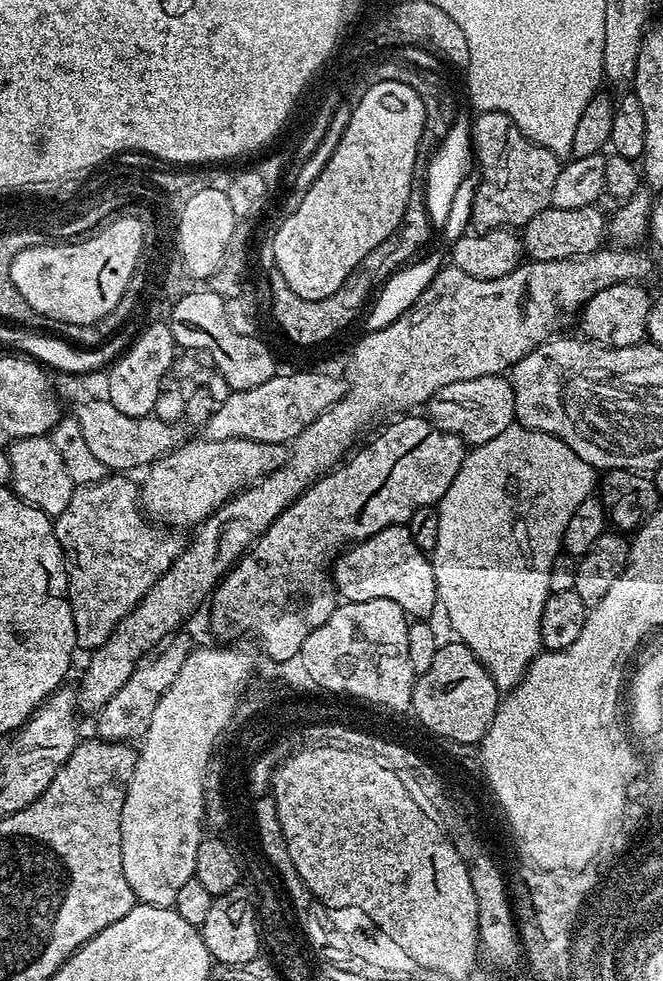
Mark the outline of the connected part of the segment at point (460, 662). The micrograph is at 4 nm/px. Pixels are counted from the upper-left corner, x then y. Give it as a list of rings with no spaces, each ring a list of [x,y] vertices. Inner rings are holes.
[[[441,643],[430,670],[416,678],[416,685],[412,687],[411,710],[417,721],[437,734],[444,733],[457,740],[475,740],[484,736],[500,702],[493,696],[492,683],[485,675],[480,659],[464,644]]]

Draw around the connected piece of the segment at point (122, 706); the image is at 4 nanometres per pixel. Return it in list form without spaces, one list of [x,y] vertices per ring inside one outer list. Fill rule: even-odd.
[[[180,630],[155,655],[137,664],[134,674],[130,674],[130,678],[126,678],[126,686],[122,686],[122,690],[118,690],[118,694],[114,694],[114,698],[110,698],[106,709],[107,714],[95,717],[95,735],[101,740],[113,742],[139,741],[150,726],[154,706],[158,706],[162,694],[174,682],[174,678],[178,678],[178,673],[182,670],[193,647],[194,641],[184,633],[184,630]],[[109,714],[112,716],[108,716]]]

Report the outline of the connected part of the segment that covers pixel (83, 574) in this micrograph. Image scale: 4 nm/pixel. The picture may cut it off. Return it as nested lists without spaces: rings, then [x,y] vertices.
[[[108,474],[96,484],[81,484],[73,491],[70,506],[55,517],[56,537],[68,570],[68,601],[72,607],[77,649],[95,650],[101,648],[106,638],[138,606],[140,599],[158,582],[158,578],[178,558],[182,547],[177,533],[172,530],[161,531],[146,519],[138,499],[137,481],[127,480],[124,474]]]

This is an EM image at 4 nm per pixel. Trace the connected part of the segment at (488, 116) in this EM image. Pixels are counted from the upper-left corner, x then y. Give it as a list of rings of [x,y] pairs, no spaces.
[[[501,112],[479,113],[471,121],[471,132],[474,168],[478,173],[471,227],[477,233],[523,229],[534,214],[550,207],[561,161],[556,153],[524,136],[512,119]]]

